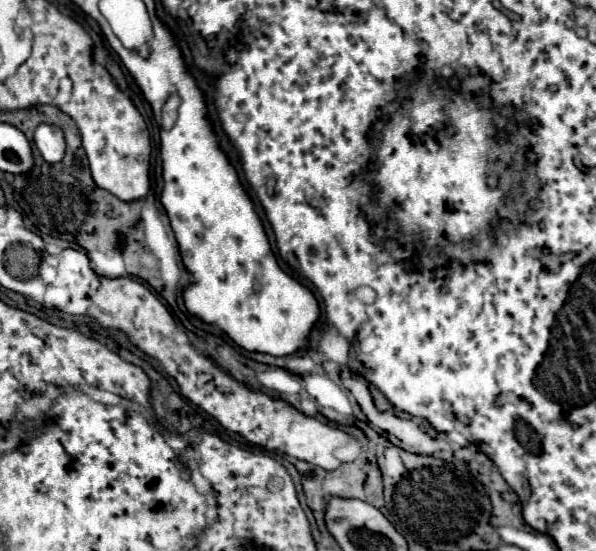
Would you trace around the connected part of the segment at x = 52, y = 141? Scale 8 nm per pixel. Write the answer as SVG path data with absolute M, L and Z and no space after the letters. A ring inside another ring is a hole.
M40 124L34 132L34 144L46 162L60 162L64 158L66 142L64 134L56 126Z

